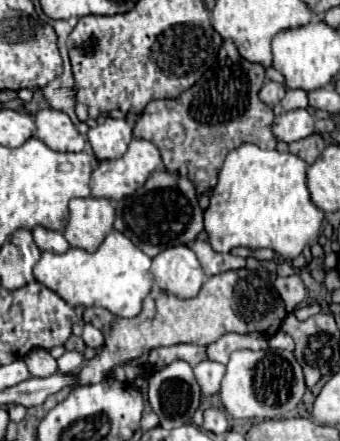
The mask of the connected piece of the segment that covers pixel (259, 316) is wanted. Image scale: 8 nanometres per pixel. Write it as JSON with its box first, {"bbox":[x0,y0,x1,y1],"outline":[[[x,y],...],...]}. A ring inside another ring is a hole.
{"bbox":[75,267,287,387],"outline":[[[259,267],[255,271],[251,269],[237,269],[237,271],[225,271],[225,273],[219,273],[219,275],[213,275],[211,279],[207,279],[199,291],[197,297],[193,299],[177,299],[173,295],[167,295],[159,289],[153,289],[147,299],[143,301],[143,309],[137,317],[131,317],[131,319],[123,319],[123,317],[117,317],[113,313],[109,313],[107,309],[101,309],[101,307],[87,307],[85,313],[83,313],[83,319],[85,323],[91,323],[95,325],[97,329],[101,329],[101,333],[105,335],[105,345],[103,349],[99,351],[99,355],[91,361],[85,363],[85,367],[81,369],[81,373],[77,373],[77,385],[75,387],[81,387],[81,385],[93,385],[97,381],[103,381],[103,377],[107,375],[107,371],[111,371],[115,365],[123,365],[127,361],[133,361],[133,359],[139,359],[139,357],[145,357],[151,349],[155,347],[163,347],[163,345],[177,345],[177,343],[191,343],[191,345],[209,345],[213,341],[217,341],[221,335],[229,333],[229,331],[235,331],[235,333],[247,333],[247,335],[257,335],[257,337],[273,337],[279,327],[281,327],[281,321],[287,317],[287,309],[285,309],[285,303],[281,301],[277,289],[273,287],[271,283],[271,275]]]}

